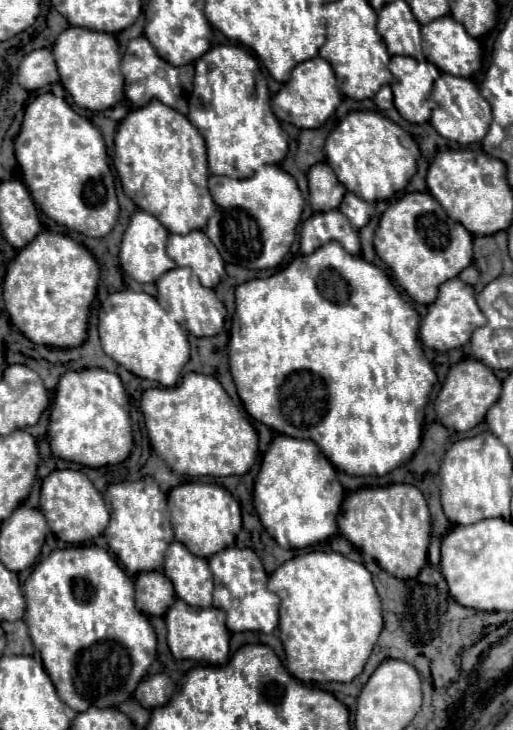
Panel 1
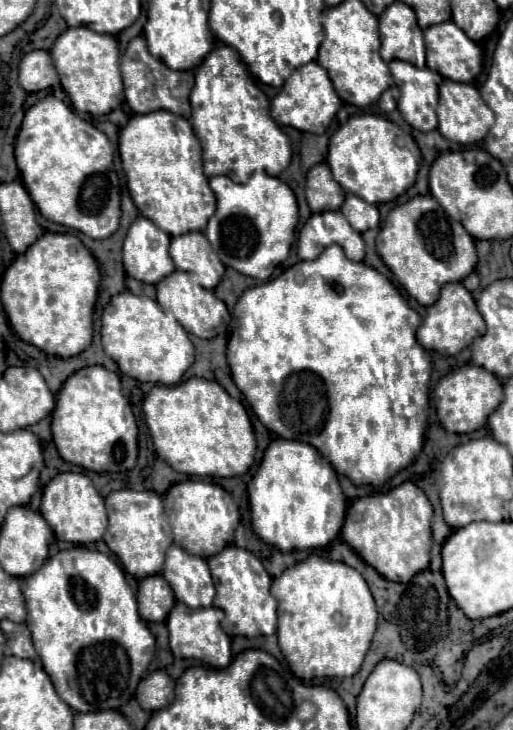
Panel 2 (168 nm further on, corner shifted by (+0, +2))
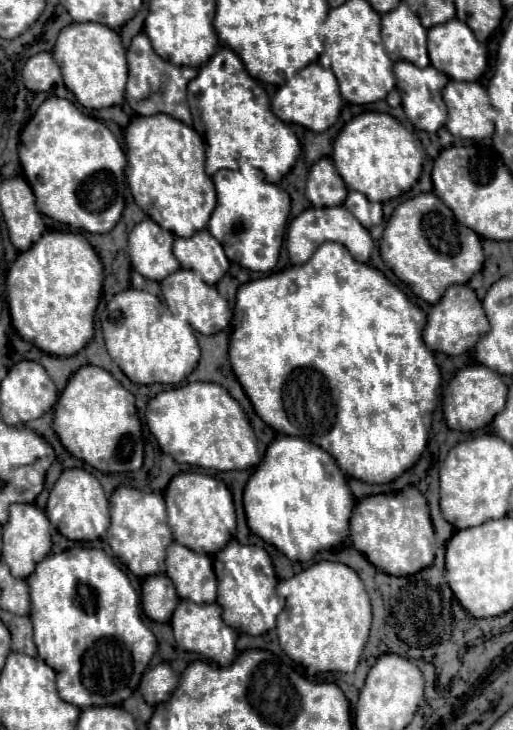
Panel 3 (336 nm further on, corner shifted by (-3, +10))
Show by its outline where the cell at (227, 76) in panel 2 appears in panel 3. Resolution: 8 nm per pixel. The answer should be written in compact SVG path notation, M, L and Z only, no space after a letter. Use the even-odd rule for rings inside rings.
M222 47L206 65L200 67L198 75L190 81L188 85L188 101L190 101L190 111L194 119L194 129L204 137L206 141L206 173L214 175L218 169L228 169L228 171L240 171L244 177L256 177L258 173L266 177L270 183L280 183L282 177L294 167L298 155L300 155L300 143L290 125L284 121L276 119L266 91L252 79L244 65L242 59L228 47Z

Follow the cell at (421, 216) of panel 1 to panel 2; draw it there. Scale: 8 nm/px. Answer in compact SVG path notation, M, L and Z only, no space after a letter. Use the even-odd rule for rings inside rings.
M415 195L389 211L385 225L377 235L377 253L403 289L425 307L437 301L445 283L463 281L477 263L475 239L459 225L459 221L447 217L443 207L431 195Z

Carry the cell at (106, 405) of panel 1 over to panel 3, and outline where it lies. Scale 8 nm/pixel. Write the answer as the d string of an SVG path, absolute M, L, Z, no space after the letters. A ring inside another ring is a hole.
M86 365L72 375L54 405L52 429L66 451L102 473L138 471L144 463L142 427L134 395L102 367Z

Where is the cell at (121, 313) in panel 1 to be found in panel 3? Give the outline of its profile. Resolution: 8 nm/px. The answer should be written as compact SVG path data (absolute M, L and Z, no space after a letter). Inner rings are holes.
M130 287L122 293L116 293L100 313L100 323L112 361L132 383L178 385L198 365L200 347L194 337L194 329L186 321L174 317L166 309L166 303L148 291Z

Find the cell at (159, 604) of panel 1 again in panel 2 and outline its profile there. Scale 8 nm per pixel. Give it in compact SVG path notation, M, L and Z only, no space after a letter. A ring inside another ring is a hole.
M151 575L139 581L137 605L139 615L145 621L165 621L167 613L175 605L175 597L161 575Z

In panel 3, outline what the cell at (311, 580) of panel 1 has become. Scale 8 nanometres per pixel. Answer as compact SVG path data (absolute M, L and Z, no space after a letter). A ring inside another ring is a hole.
M320 561L320 563L304 569L300 575L280 581L278 595L286 599L286 605L284 605L282 613L278 615L278 623L276 623L278 641L280 641L282 651L294 663L302 665L308 675L326 672L354 673L358 659L362 655L364 643L370 633L370 623L372 623L370 599L368 599L368 593L364 591L364 585L362 585L358 573L342 563Z

